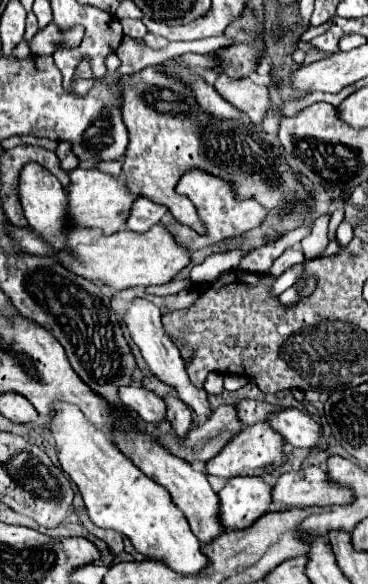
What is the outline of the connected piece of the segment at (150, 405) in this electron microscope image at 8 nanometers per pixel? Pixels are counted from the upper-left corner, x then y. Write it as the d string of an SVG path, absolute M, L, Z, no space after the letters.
M137 386L121 388L119 390L119 398L123 400L123 404L129 410L137 412L145 424L157 426L163 420L167 420L167 416L165 416L165 412L167 412L165 400L159 398L155 392L149 392L143 386L139 386L139 388Z

